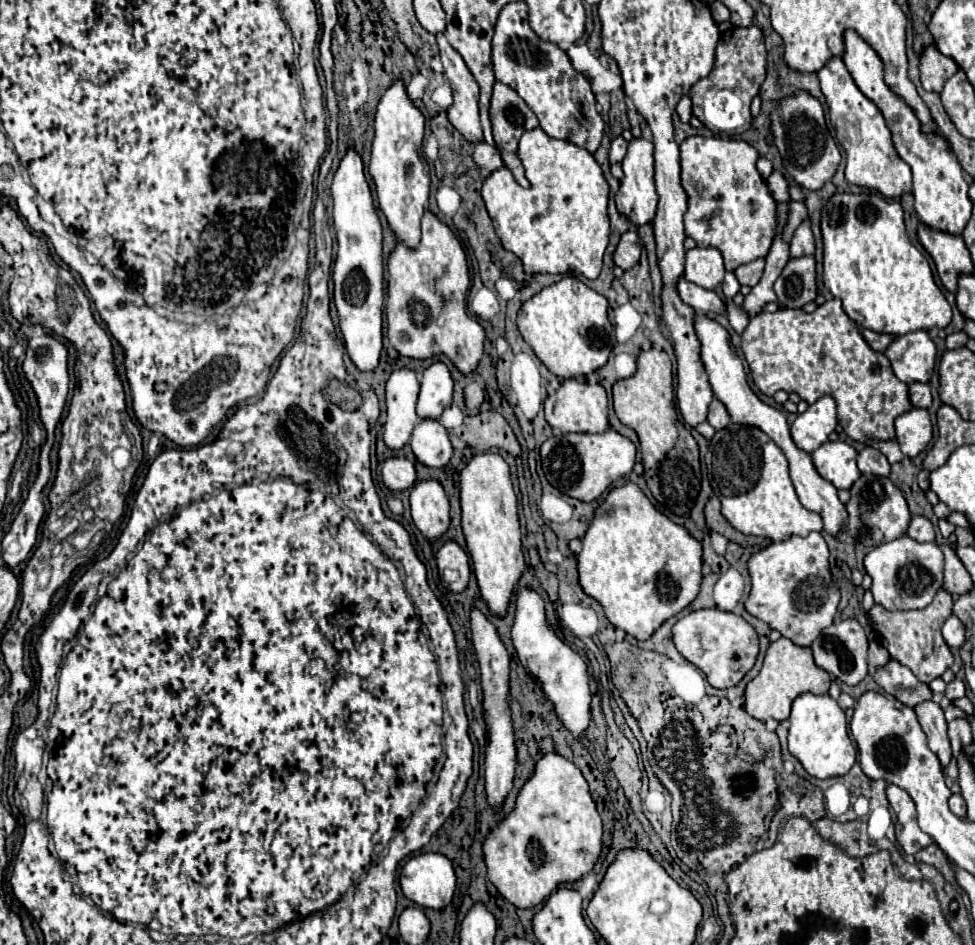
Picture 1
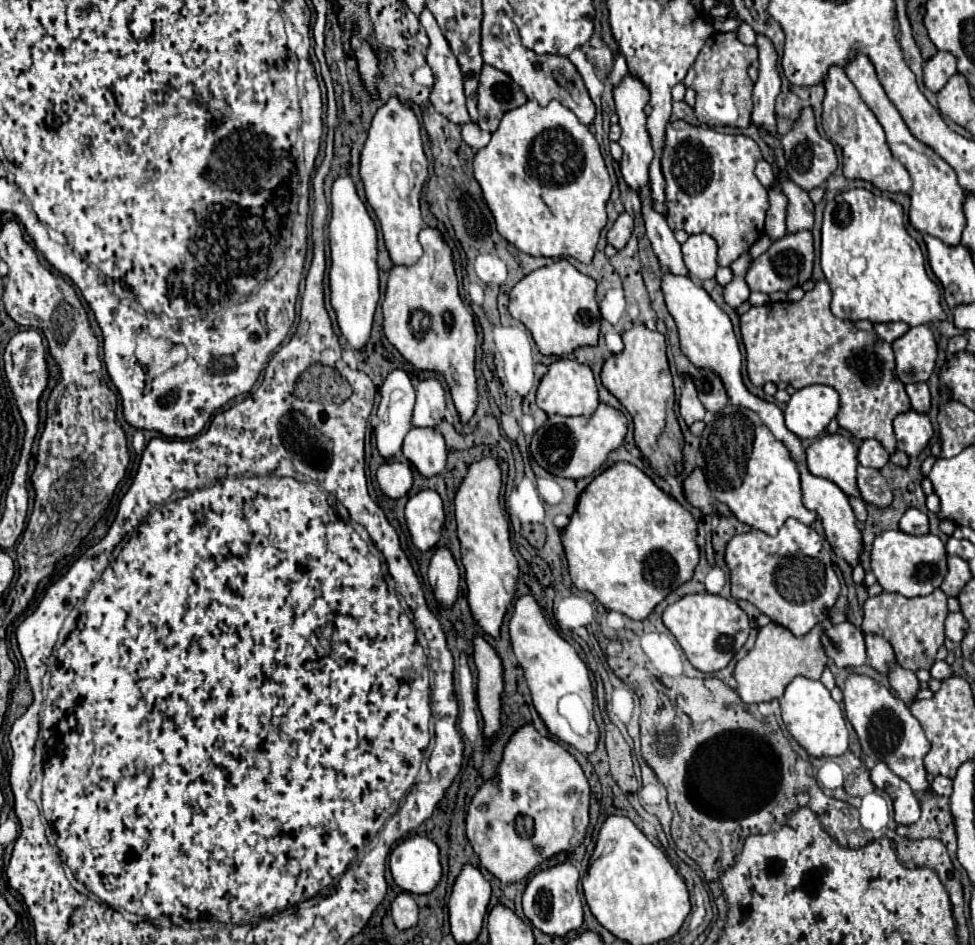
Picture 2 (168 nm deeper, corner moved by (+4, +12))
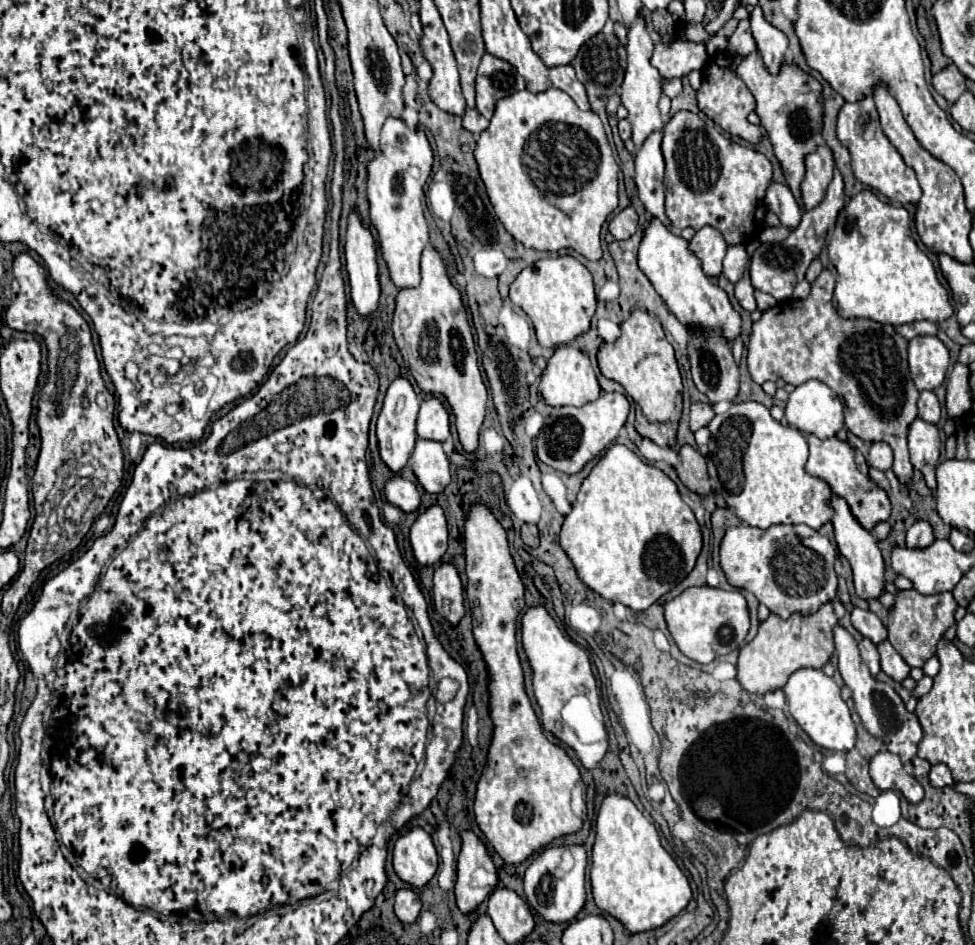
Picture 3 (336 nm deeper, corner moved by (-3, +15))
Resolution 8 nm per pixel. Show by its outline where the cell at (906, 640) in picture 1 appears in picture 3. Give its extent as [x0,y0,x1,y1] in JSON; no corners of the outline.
[889,589,957,667]

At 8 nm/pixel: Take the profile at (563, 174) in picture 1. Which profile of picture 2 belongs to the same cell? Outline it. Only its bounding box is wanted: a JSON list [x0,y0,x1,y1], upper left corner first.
[474,100,612,264]

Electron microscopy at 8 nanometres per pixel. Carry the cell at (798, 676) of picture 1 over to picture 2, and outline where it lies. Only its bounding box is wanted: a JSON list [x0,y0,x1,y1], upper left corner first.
[734,610,832,704]

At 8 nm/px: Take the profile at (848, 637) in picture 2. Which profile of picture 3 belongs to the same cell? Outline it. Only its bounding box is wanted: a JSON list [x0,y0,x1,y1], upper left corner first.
[859,639,881,675]

